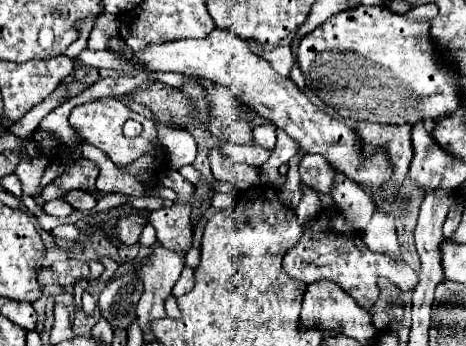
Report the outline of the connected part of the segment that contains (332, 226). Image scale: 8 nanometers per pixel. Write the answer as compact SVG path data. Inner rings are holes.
M328 211L326 215L320 215L318 219L312 219L304 225L304 235L300 243L290 249L284 255L284 271L300 279L304 283L328 279L336 283L340 289L344 289L362 309L372 309L376 299L378 299L378 277L387 277L402 291L412 291L414 285L418 283L416 273L408 267L404 261L394 261L388 255L382 253L372 253L362 237L334 211ZM316 233L316 235L314 235Z

